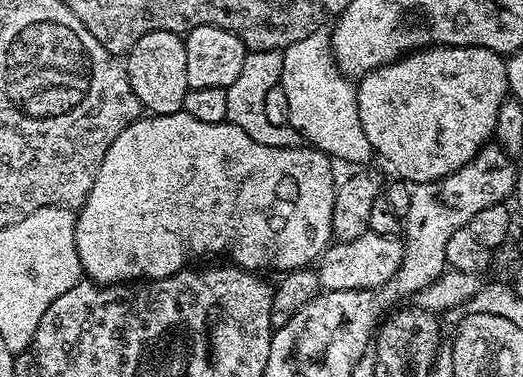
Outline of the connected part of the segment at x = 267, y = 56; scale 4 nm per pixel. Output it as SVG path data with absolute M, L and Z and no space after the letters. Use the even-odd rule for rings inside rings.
M250 50L243 60L243 68L235 79L235 84L225 87L227 92L227 121L233 126L243 128L255 144L267 144L268 146L299 146L303 139L299 132L295 132L293 126L283 124L271 124L263 112L263 99L271 88L280 86L281 73L283 72L283 53L280 50Z

